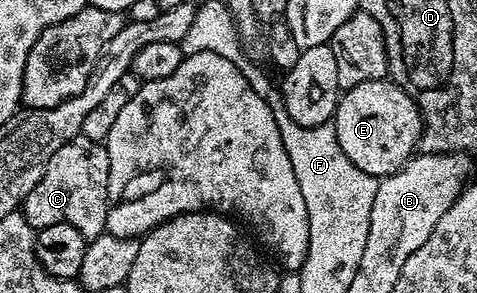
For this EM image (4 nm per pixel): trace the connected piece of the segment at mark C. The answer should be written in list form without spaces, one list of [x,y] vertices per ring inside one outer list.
[[[84,136],[73,137],[48,159],[40,183],[28,191],[20,211],[34,230],[47,229],[56,223],[68,223],[87,239],[106,233],[106,220],[110,210],[108,199],[108,175],[110,160],[103,142],[93,142]]]

